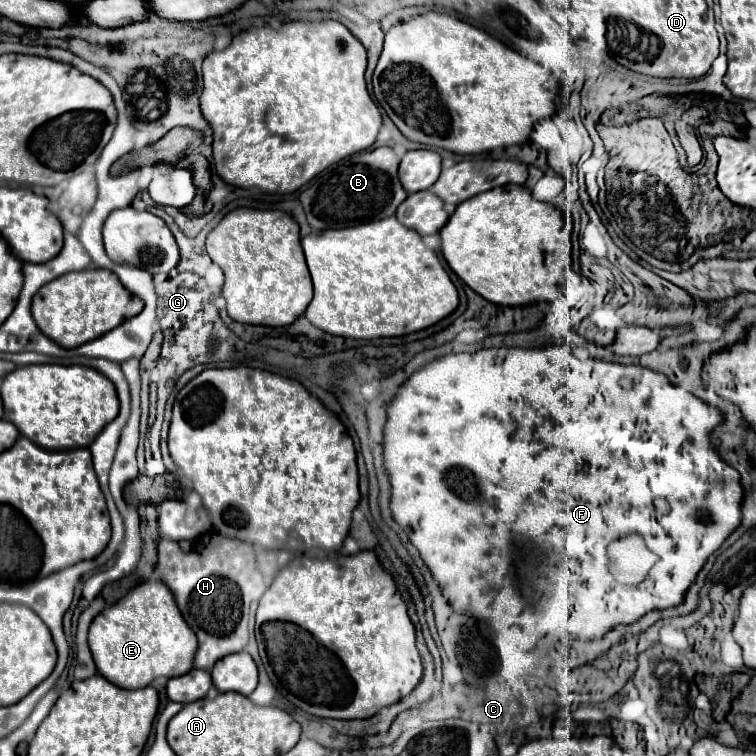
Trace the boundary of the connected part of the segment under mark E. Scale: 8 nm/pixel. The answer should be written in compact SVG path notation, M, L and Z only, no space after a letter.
M159 579L139 583L115 605L103 609L89 627L88 643L97 671L117 687L129 689L145 687L157 677L185 675L197 651L197 637L177 609L171 589Z

